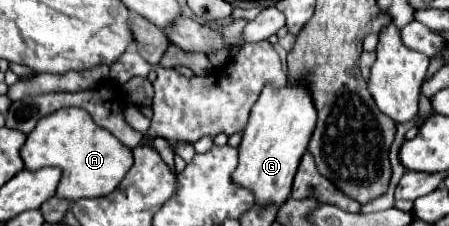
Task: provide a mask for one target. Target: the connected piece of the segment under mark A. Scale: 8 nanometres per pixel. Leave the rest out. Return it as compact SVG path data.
M60 108L60 112L40 120L40 124L28 134L20 154L28 170L60 166L64 176L56 194L70 202L110 194L132 166L132 150L120 144L116 136L98 126L92 116L80 108Z

